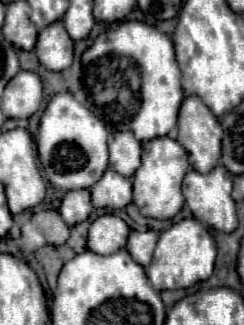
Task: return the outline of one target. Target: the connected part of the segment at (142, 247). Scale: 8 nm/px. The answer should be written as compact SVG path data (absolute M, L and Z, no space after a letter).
M148 230L148 232L132 232L128 238L128 246L126 250L130 250L130 256L140 264L140 266L148 266L154 254L154 246L158 242L158 232Z

